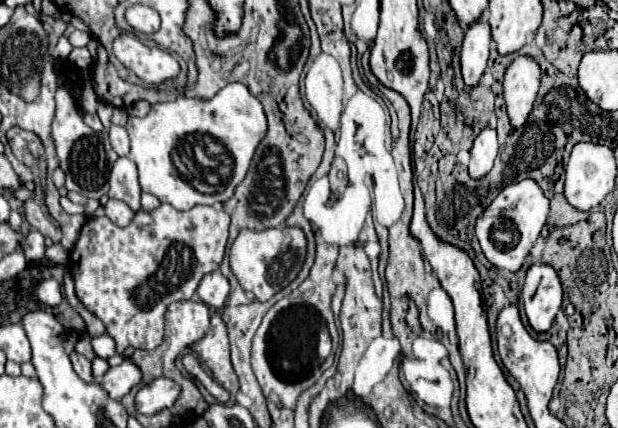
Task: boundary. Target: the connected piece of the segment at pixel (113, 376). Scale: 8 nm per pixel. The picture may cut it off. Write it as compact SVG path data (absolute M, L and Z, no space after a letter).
M124 360L120 366L110 368L104 374L102 380L102 388L110 394L110 398L120 400L124 398L136 384L140 384L142 380L142 370L132 362L132 360Z

